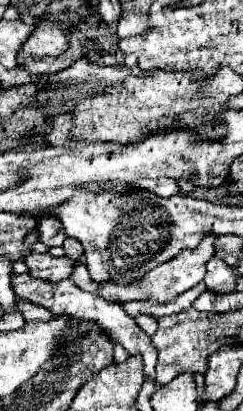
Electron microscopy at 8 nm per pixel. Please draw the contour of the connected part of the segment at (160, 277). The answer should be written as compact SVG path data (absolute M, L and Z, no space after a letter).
M206 233L204 239L200 241L200 245L194 251L182 251L182 253L178 253L172 261L162 263L160 267L156 267L150 273L146 273L140 281L130 283L126 287L122 287L118 283L102 283L100 289L98 289L98 297L106 299L106 301L152 301L152 303L168 303L176 295L188 291L190 287L198 285L204 279L206 263L214 255L214 241L216 241L216 235L214 233Z

